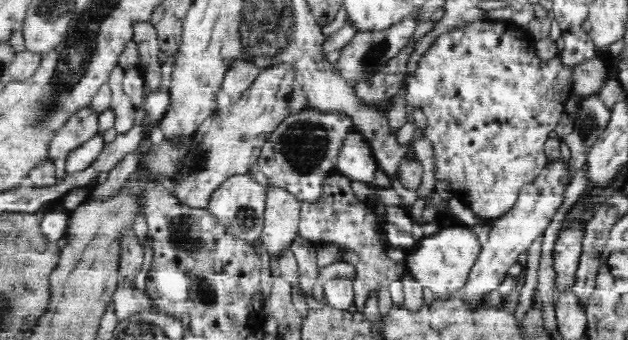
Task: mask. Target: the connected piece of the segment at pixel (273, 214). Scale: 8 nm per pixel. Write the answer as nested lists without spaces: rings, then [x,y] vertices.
[[[269,180],[263,213],[263,232],[261,239],[268,251],[280,251],[288,247],[297,236],[297,225],[301,207],[299,199],[287,189]]]

